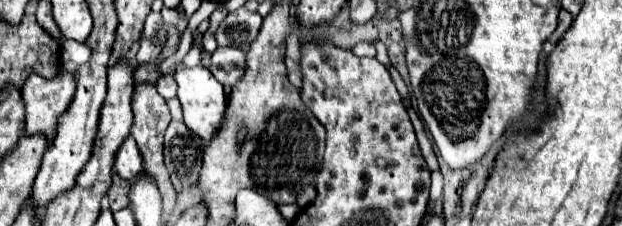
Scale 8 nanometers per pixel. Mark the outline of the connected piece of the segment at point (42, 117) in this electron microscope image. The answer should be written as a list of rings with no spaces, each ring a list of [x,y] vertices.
[[[59,69],[57,77],[45,79],[41,75],[29,75],[23,85],[25,101],[25,133],[45,133],[47,139],[53,139],[57,133],[57,119],[69,107],[75,95],[75,75]]]

